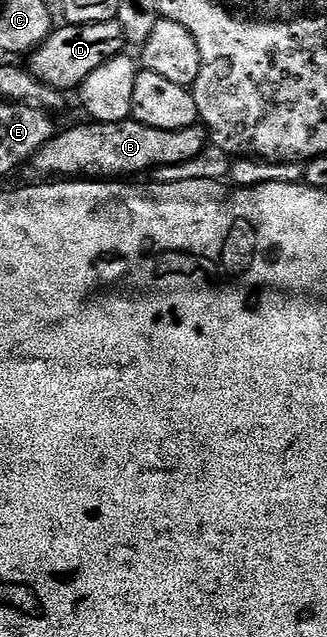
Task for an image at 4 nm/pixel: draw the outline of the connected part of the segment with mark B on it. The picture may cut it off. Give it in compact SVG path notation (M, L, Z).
M132 118L123 122L84 122L85 124L77 124L74 128L69 128L66 132L58 131L54 136L33 155L31 167L38 172L41 178L137 178L140 172L149 172L152 168L173 168L176 164L189 164L192 160L197 160L204 154L205 148L209 144L209 134L205 131L200 123L192 124L181 130L155 130L155 126L143 126L143 122Z

